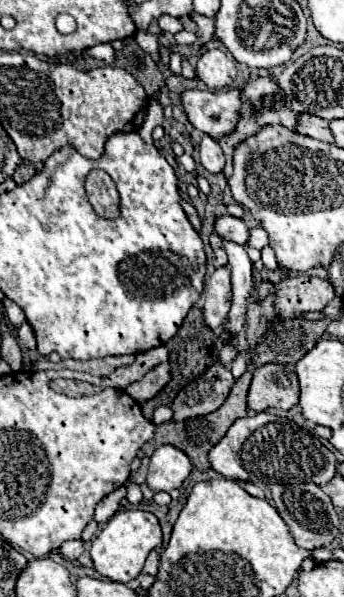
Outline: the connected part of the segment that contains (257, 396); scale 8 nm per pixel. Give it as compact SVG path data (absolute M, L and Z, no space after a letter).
M267 363L255 369L247 407L253 411L267 409L291 409L299 401L299 381L297 375L279 363Z

